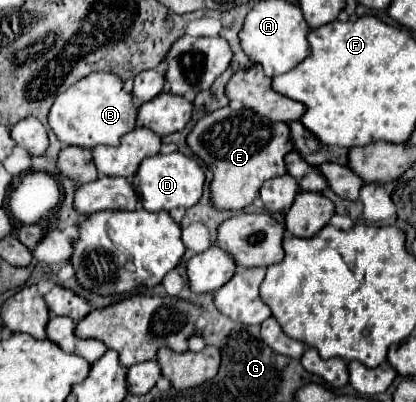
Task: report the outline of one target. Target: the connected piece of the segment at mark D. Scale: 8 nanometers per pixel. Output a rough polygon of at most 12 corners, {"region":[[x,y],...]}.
{"region":[[183,153],[141,161],[133,179],[143,209],[193,207],[205,185]]}

